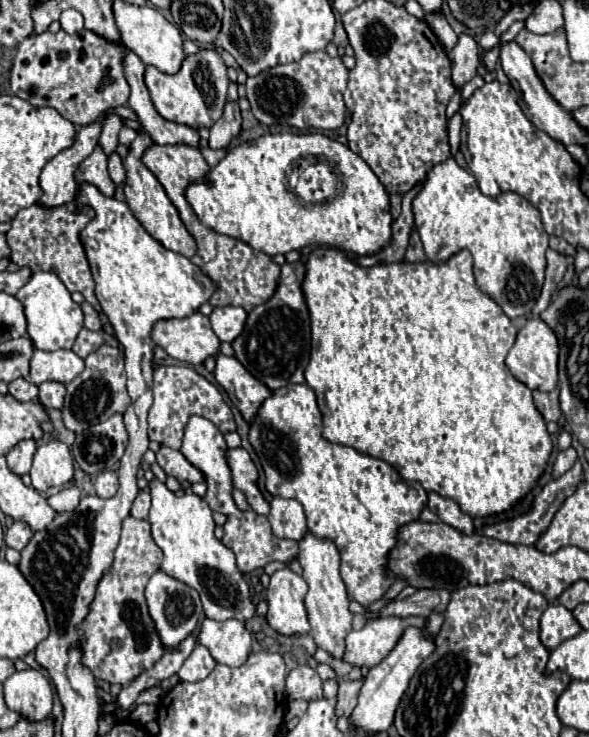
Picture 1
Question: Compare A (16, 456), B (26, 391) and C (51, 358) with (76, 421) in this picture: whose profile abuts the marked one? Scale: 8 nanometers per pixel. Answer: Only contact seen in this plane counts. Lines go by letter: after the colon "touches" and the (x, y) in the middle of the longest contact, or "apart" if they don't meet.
A: apart
B: apart
C: touches (77, 373)

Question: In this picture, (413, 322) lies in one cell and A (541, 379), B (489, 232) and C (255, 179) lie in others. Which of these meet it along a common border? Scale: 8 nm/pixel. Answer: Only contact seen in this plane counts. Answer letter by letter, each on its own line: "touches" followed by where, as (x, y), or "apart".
A: touches (508, 368)
B: touches (474, 280)
C: touches (334, 247)

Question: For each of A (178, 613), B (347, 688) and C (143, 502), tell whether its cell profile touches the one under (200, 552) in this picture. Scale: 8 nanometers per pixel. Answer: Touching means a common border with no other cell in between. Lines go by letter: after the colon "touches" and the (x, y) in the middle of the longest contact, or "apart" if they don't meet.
A: touches (186, 585)
B: apart
C: touches (150, 505)

